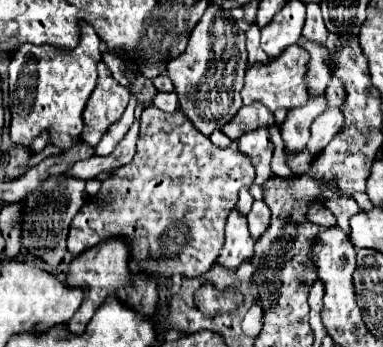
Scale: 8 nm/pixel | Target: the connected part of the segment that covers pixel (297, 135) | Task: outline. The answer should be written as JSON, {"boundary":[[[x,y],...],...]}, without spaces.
{"boundary":[[[309,92],[307,104],[289,112],[287,120],[281,124],[281,136],[287,152],[301,152],[307,146],[309,126],[325,108],[327,108],[325,94],[315,96]]]}

